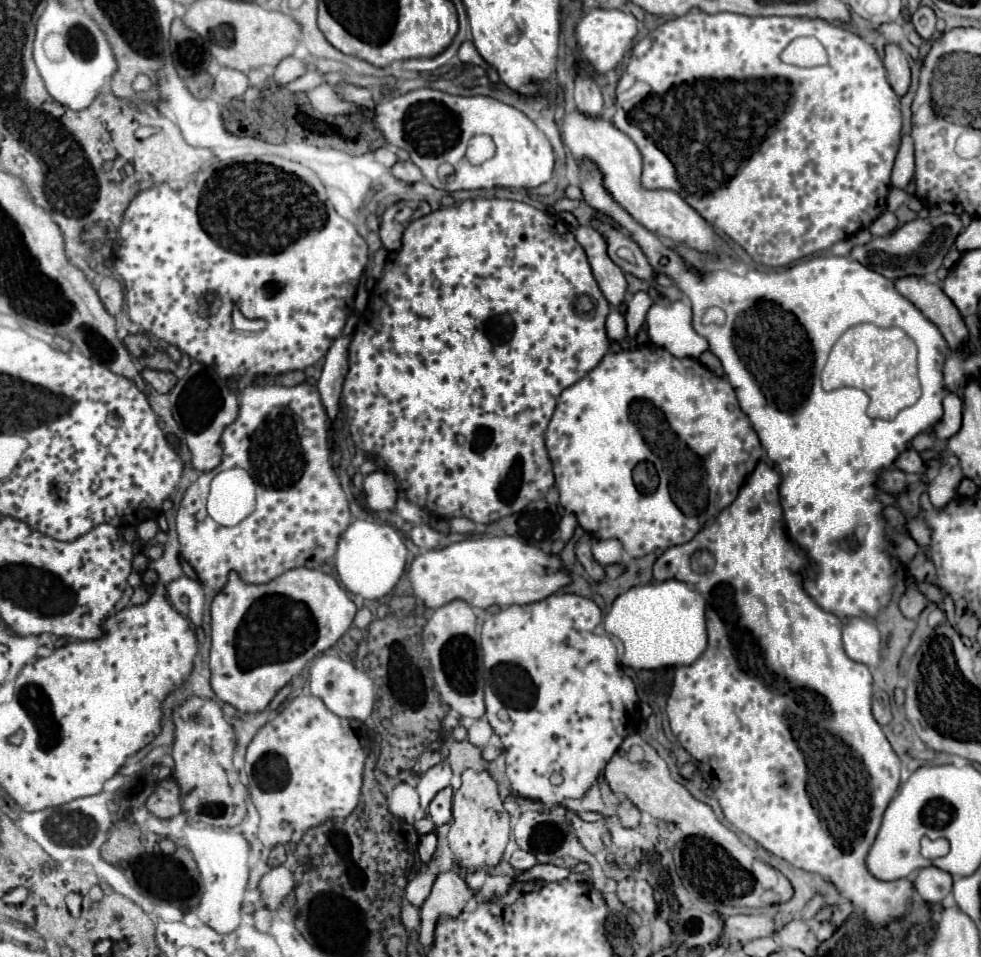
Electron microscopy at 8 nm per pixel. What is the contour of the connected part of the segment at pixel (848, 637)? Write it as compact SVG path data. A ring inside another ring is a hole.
M850 619L842 631L844 649L850 659L876 667L880 663L880 633L872 621Z

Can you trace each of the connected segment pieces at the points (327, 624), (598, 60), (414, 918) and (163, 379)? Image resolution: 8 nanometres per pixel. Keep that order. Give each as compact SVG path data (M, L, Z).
M290 569L264 585L248 585L238 573L230 573L226 587L212 601L212 647L210 647L210 685L222 703L230 703L242 713L260 713L274 695L300 675L306 663L332 645L350 629L356 605L338 581L320 569Z
M592 9L588 11L576 25L574 37L582 53L586 55L588 63L596 69L596 73L608 73L616 69L616 65L624 59L626 49L632 45L632 39L636 35L638 21L632 13L626 13L622 9Z
M404 903L404 905L402 905L400 919L402 919L404 927L406 927L408 931L412 931L412 929L416 929L416 927L420 925L420 909L414 907L414 905L410 905L410 903Z
M144 369L142 379L148 381L158 393L168 393L176 385L176 375L168 371L154 371L154 369Z

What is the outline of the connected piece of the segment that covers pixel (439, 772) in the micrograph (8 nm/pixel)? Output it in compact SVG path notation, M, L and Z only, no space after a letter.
M446 761L434 765L432 769L428 769L426 773L420 775L420 783L418 783L416 791L420 795L420 805L424 811L428 809L428 805L436 797L436 793L450 785L450 779L452 779L452 769Z

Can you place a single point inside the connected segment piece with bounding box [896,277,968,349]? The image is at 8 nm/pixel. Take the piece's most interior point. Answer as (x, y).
(930, 299)

